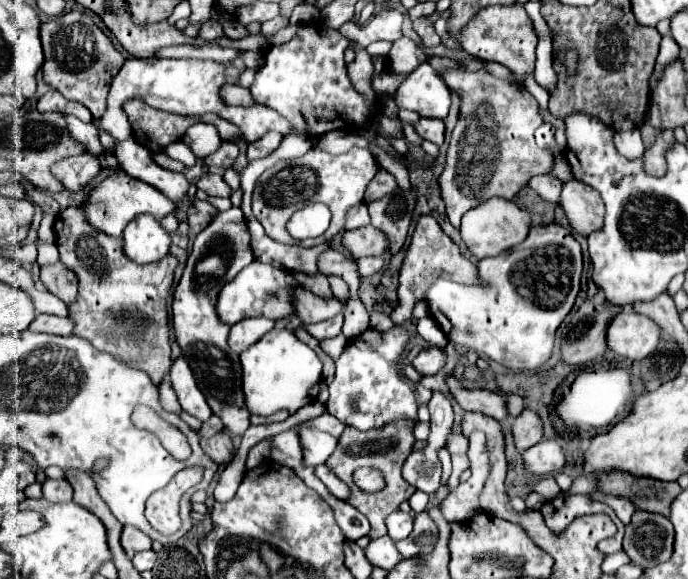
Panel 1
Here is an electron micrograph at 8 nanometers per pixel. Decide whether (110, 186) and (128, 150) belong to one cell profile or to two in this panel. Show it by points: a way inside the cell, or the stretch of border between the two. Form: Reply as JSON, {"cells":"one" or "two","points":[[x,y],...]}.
{"cells":"two","points":[[120,171],[152,185],[176,204]]}

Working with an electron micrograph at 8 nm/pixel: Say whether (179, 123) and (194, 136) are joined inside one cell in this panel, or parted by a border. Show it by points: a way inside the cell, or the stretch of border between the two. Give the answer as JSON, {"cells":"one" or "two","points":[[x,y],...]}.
{"cells":"two","points":[[182,140],[185,131],[189,127],[197,123],[206,123],[217,128],[222,141]]}

